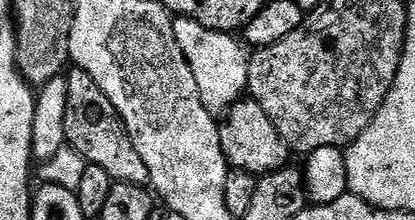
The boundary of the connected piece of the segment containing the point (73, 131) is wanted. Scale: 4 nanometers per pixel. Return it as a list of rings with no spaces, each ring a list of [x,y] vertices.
[[[76,67],[70,68],[67,73],[69,82],[69,98],[67,99],[67,123],[65,124],[65,140],[68,148],[79,151],[83,159],[95,167],[103,167],[107,175],[111,175],[114,183],[123,185],[149,185],[147,163],[143,163],[143,155],[135,149],[135,143],[125,129],[123,119],[107,99],[107,95],[87,75],[87,71]]]

